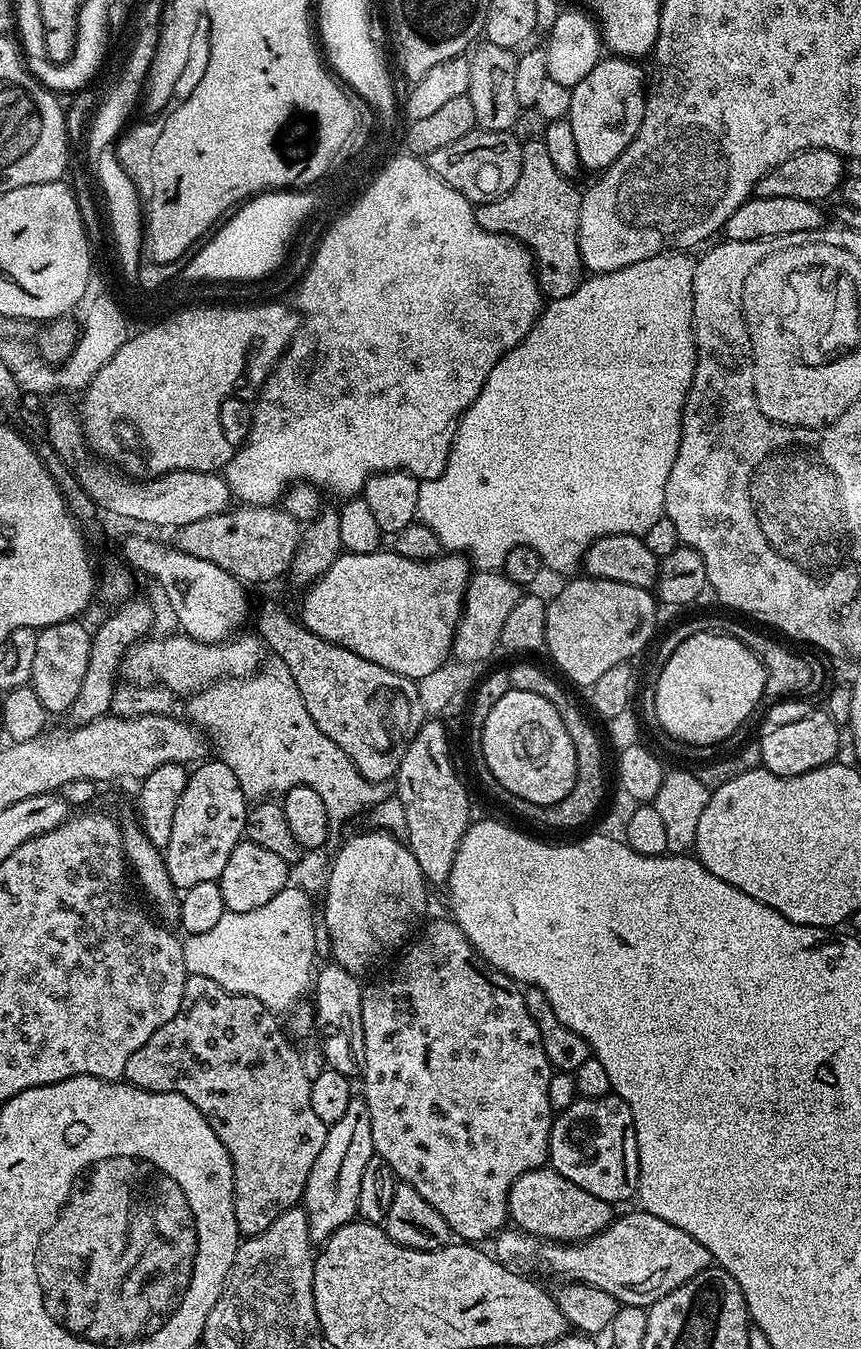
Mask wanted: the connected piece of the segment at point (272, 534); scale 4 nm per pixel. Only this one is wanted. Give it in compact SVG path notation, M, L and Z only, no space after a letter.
M240 504L210 518L198 518L175 533L175 547L194 558L214 562L245 585L268 584L287 573L300 545L301 525L280 506Z

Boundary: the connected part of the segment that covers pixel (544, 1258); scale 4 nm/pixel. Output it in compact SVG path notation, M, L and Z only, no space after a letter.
M643 1210L628 1212L625 1216L617 1215L606 1230L594 1234L589 1240L581 1240L578 1244L557 1244L548 1242L542 1247L541 1241L535 1236L529 1236L527 1232L519 1230L504 1230L495 1237L496 1249L494 1255L501 1264L507 1264L509 1268L517 1270L528 1270L532 1268L539 1258L550 1271L556 1276L564 1276L565 1281L575 1282L577 1284L589 1284L598 1286L598 1290L606 1290L616 1300L617 1305L638 1306L639 1308L648 1308L654 1302L658 1302L666 1294L670 1294L678 1286L690 1282L702 1270L706 1270L712 1263L711 1254L686 1230L678 1230L678 1226L670 1226L670 1222L662 1222L654 1214Z

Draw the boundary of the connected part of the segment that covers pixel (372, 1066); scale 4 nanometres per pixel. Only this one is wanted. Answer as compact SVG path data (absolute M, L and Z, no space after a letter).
M445 918L427 924L423 925L422 931L415 937L416 945L414 940L411 947L403 953L405 956L397 962L392 977L381 984L367 985L364 988L362 1034L366 1042L366 1062L362 1073L362 1098L370 1110L370 1130L375 1155L382 1157L396 1177L403 1183L414 1186L414 1190L418 1190L418 1194L422 1194L422 1198L426 1198L426 1202L430 1202L430 1206L434 1206L434 1210L438 1210L438 1214L446 1218L453 1237L464 1242L484 1242L480 1240L486 1239L487 1236L495 1237L505 1227L508 1220L510 1186L514 1186L514 1182L522 1178L522 1174L545 1167L549 1163L548 1139L554 1109L550 1106L548 1091L554 1069L546 1058L546 1050L542 1050L542 1034L538 1034L538 1026L534 1024L534 1018L530 1018L530 1010L526 1010L521 985L511 980L499 968L485 962L455 920Z

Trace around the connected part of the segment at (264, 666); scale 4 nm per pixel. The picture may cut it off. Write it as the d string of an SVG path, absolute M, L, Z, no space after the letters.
M269 655L262 663L260 668L256 670L256 672L251 673L244 677L225 677L224 679L215 682L215 684L211 684L206 688L201 689L199 692L191 695L188 704L188 713L187 717L189 721L195 724L204 734L209 738L209 741L212 742L217 750L215 752L217 757L226 762L230 770L233 770L234 774L237 774L237 779L239 785L242 786L245 797L248 798L264 798L266 794L283 794L288 792L294 786L298 785L308 785L312 790L317 791L319 795L321 795L323 802L326 805L326 812L329 819L329 825L331 827L336 828L336 826L340 826L343 824L344 820L348 820L360 812L364 811L366 808L380 803L384 798L390 796L392 794L392 788L389 783L383 782L371 782L366 777L364 777L361 772L359 772L358 768L356 768L354 762L350 760L348 754L340 748L340 746L336 745L333 740L330 740L326 734L320 731L320 728L316 726L314 720L308 713L306 709L306 704L304 704L304 700L302 700L302 696L300 696L300 690L298 690L298 686L296 686L296 682L292 679L292 675L290 674L288 667L284 662L277 657L276 655Z

